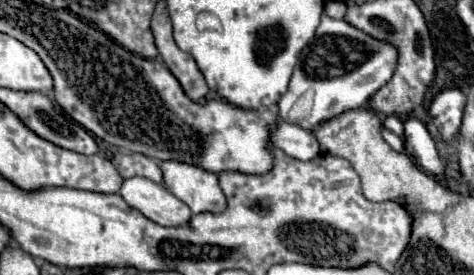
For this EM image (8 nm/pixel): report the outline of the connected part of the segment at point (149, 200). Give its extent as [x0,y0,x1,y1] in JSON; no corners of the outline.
[120,177,192,227]

